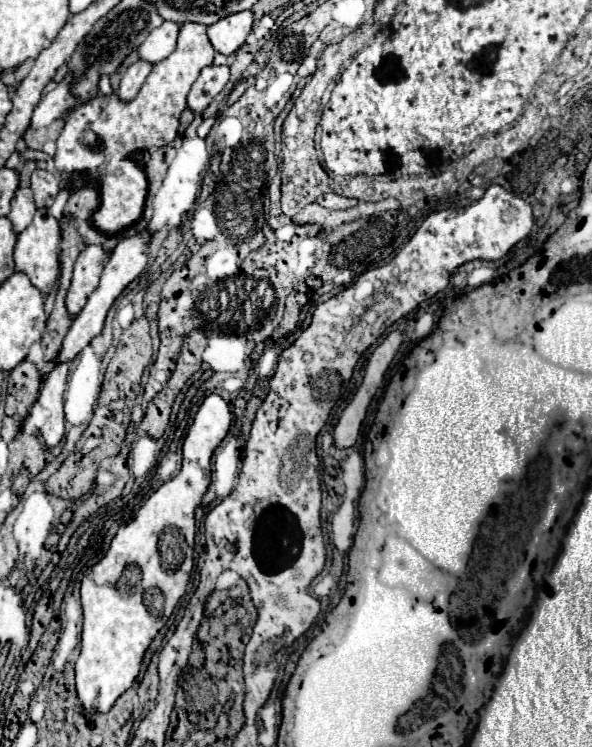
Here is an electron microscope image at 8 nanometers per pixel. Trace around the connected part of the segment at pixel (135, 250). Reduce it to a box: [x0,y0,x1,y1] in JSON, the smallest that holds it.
[58,231,148,363]

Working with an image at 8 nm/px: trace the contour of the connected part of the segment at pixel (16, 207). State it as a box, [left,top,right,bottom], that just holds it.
[8,189,36,235]

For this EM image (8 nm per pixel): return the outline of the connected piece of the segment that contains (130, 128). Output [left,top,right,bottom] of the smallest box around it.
[54,23,214,235]

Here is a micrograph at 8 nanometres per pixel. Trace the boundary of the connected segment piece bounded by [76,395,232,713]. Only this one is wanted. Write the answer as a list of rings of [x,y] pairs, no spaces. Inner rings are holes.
[[[208,395],[208,397],[204,399],[202,407],[198,409],[192,427],[188,429],[188,435],[186,435],[186,441],[184,441],[184,461],[182,461],[180,473],[178,473],[174,479],[170,479],[168,483],[164,483],[164,485],[162,485],[162,487],[138,509],[136,517],[134,517],[128,525],[122,525],[122,527],[118,529],[118,533],[116,533],[116,537],[112,539],[110,549],[108,549],[108,553],[104,555],[104,559],[102,559],[98,565],[94,565],[90,571],[86,571],[86,575],[84,575],[84,579],[82,579],[82,589],[80,589],[80,593],[82,593],[82,607],[84,607],[84,629],[82,629],[80,655],[78,655],[78,661],[76,661],[76,693],[78,693],[78,699],[80,699],[82,707],[84,707],[86,711],[90,711],[90,713],[108,713],[108,711],[114,707],[116,699],[118,699],[122,693],[126,693],[126,691],[130,689],[130,685],[132,685],[134,679],[138,677],[138,671],[140,671],[144,653],[148,651],[148,647],[150,647],[152,639],[156,637],[156,633],[166,625],[166,621],[168,621],[168,617],[172,615],[176,603],[180,601],[180,597],[182,597],[184,591],[186,591],[186,585],[188,585],[188,579],[190,579],[190,571],[192,571],[192,567],[194,567],[194,557],[192,557],[192,553],[194,553],[194,535],[196,535],[194,511],[196,511],[196,507],[200,505],[200,501],[202,501],[202,497],[204,497],[204,493],[206,493],[206,489],[208,489],[208,485],[210,485],[210,473],[212,473],[210,461],[212,461],[212,453],[214,453],[214,449],[220,445],[220,441],[226,437],[226,433],[228,433],[228,429],[230,429],[230,423],[232,423],[232,415],[230,415],[228,403],[226,403],[220,395]]]

